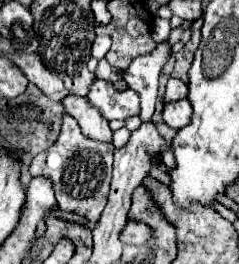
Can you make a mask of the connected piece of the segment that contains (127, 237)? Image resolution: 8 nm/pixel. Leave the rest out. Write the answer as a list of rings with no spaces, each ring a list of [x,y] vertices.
[[[130,218],[125,224],[125,228],[121,230],[123,244],[141,246],[141,244],[145,244],[145,238],[149,238],[149,226],[145,226],[143,222],[133,222]]]

